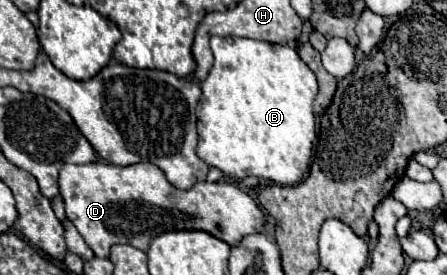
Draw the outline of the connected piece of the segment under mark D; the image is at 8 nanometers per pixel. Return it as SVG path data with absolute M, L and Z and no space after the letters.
M65 163L59 171L59 189L61 197L65 203L65 211L69 221L77 227L85 243L91 247L91 251L97 257L109 257L111 245L117 243L129 243L141 251L147 251L149 241L163 233L163 231L173 231L173 229L201 229L207 231L229 245L239 243L239 239L247 233L255 233L263 229L263 211L257 207L257 203L239 187L217 181L217 183L207 183L207 181L197 181L191 189L177 189L173 187L165 173L153 165L153 163L135 163L127 167L111 165L111 163L85 163L85 165L71 165Z

